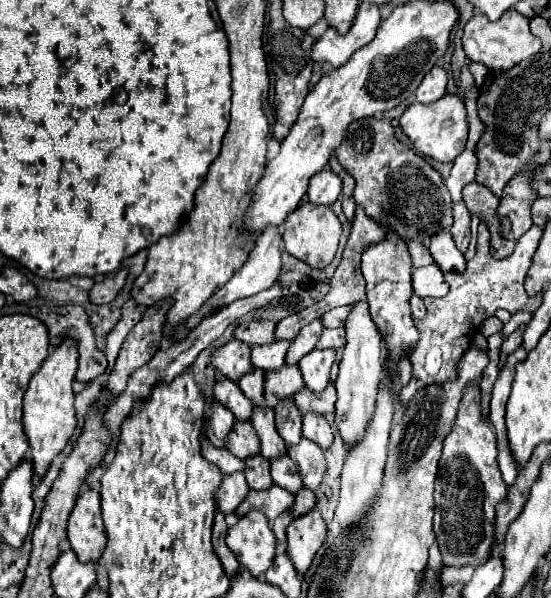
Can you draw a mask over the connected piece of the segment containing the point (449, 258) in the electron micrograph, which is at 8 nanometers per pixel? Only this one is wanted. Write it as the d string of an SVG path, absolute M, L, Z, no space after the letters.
M440 232L440 234L432 236L430 254L442 272L458 272L458 274L464 272L464 266L466 266L464 254L456 248L456 244L448 232Z

